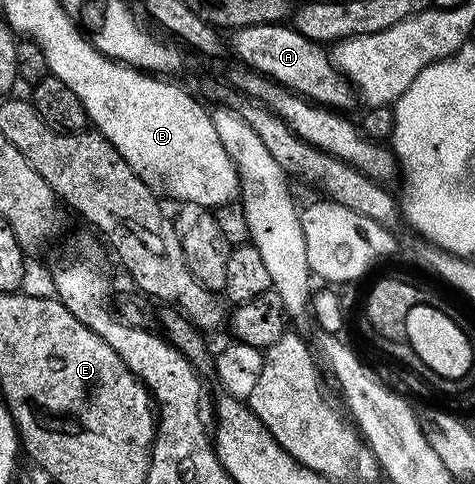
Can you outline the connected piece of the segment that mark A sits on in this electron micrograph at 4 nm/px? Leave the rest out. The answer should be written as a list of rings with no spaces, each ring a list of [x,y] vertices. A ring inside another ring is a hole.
[[[288,23],[259,24],[232,29],[227,36],[227,48],[230,53],[234,52],[241,59],[238,61],[244,67],[252,68],[254,72],[262,72],[264,76],[276,81],[277,84],[282,84],[283,87],[299,93],[300,96],[304,96],[306,100],[312,100],[315,104],[334,110],[349,110],[345,108],[351,107],[353,100],[355,101],[355,89],[353,85],[333,65],[330,55],[326,51],[324,53],[318,43],[309,40]]]

